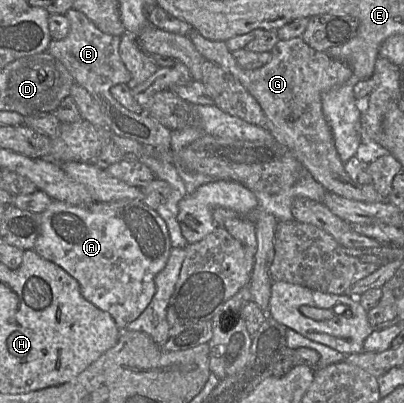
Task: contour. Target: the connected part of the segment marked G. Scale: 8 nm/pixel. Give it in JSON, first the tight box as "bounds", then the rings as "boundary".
{"bounds":[188,30,387,202],"boundary":[[[195,30],[188,36],[206,60],[231,73],[255,97],[267,117],[270,134],[285,145],[328,192],[362,202],[387,201],[372,184],[360,185],[348,176],[322,111],[322,94],[348,81],[353,74],[349,65],[331,58],[326,52],[313,49],[301,36],[279,40],[272,49],[272,57],[267,64],[247,70],[237,63],[224,41],[206,39]]]}

